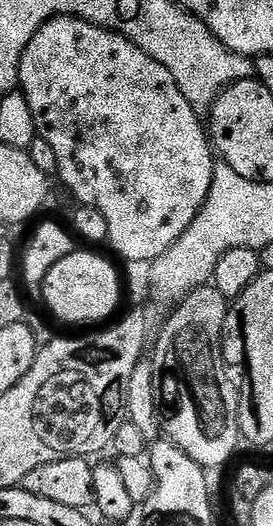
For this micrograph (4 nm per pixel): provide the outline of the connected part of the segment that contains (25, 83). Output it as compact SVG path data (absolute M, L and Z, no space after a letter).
M55 16L38 30L35 38L31 38L31 42L27 42L27 46L22 50L17 82L19 91L27 98L27 106L31 106L31 115L35 118L38 133L50 144L51 150L55 150L59 180L69 187L69 192L77 199L78 205L91 206L99 210L103 218L107 218L108 247L113 247L125 260L146 260L146 262L158 260L163 253L171 250L171 246L179 242L187 226L195 222L211 190L215 163L215 149L206 125L202 117L201 120L197 117L200 116L198 109L193 108L191 102L187 102L187 98L183 98L183 90L179 90L175 78L171 78L171 70L167 70L167 66L159 66L155 58L143 54L139 46L135 46L126 36L120 36L118 32L110 32L108 28L101 28L97 24L89 24L78 16Z

